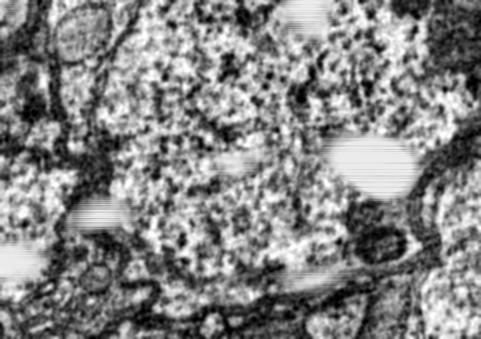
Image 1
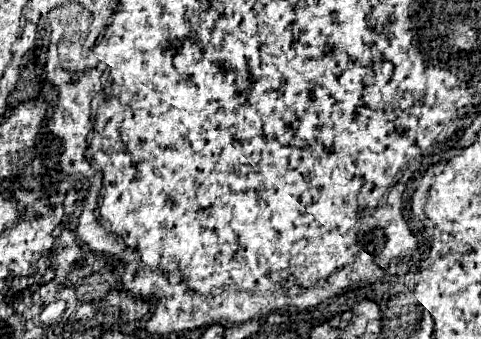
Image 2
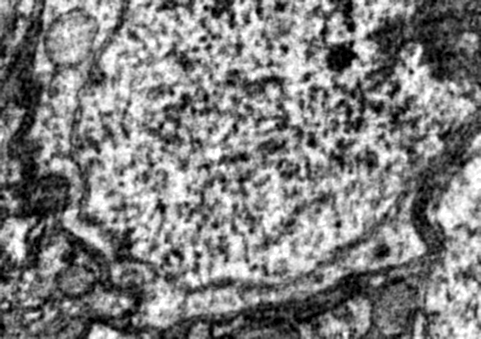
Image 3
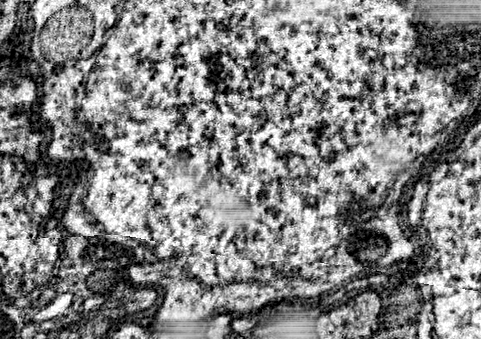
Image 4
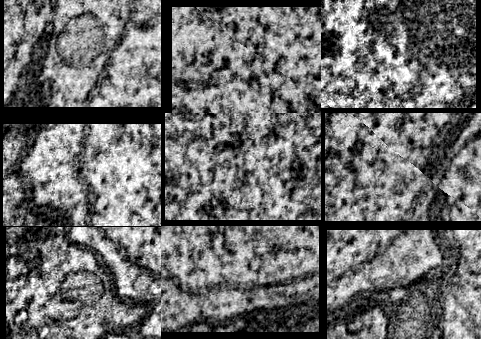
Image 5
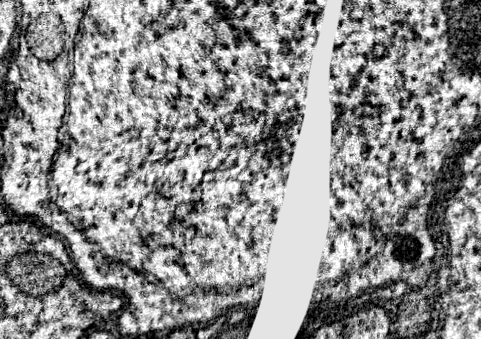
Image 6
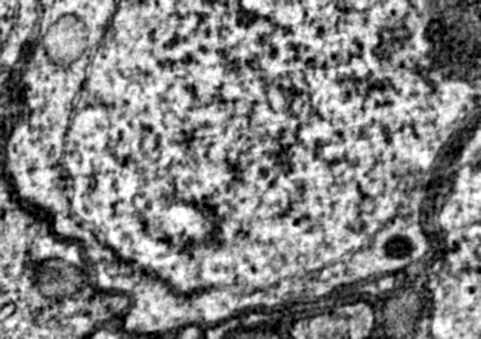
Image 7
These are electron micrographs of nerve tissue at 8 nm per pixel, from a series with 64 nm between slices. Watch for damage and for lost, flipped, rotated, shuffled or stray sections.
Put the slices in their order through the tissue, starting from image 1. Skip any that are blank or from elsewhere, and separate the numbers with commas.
1, 4, 2, 3, 5, 7, 6

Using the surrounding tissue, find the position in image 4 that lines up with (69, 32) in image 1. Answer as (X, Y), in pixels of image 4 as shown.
(58, 32)

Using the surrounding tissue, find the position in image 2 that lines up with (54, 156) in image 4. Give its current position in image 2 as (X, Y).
(74, 164)

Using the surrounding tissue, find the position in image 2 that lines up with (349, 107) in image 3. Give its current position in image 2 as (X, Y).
(340, 99)

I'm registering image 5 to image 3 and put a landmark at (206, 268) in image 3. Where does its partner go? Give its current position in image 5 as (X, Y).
(213, 268)

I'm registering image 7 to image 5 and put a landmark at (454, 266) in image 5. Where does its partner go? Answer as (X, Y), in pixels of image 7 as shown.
(439, 255)

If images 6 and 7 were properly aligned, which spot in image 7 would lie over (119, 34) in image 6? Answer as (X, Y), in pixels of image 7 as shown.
(144, 41)

